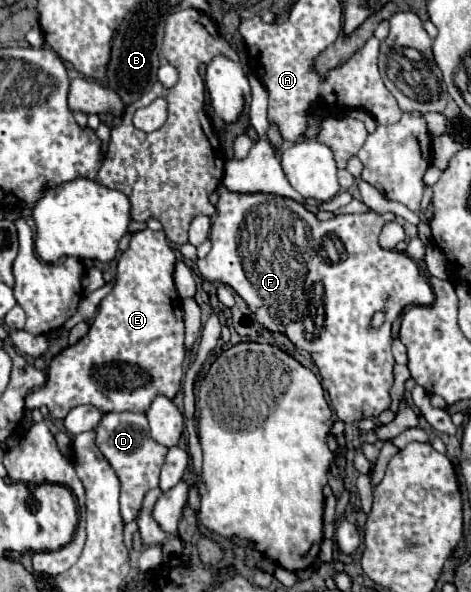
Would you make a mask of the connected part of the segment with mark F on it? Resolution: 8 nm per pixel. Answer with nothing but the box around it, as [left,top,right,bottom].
[197,184,435,422]

